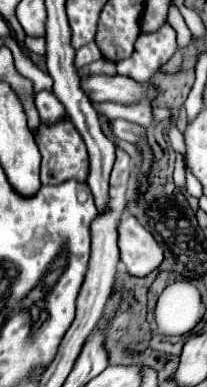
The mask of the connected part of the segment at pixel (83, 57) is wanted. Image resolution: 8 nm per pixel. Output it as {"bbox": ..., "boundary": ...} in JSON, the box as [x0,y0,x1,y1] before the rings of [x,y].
{"bbox":[75,43,101,69],"boundary":[[[95,43],[85,45],[85,47],[81,47],[81,49],[77,51],[77,57],[75,57],[75,67],[79,69],[79,67],[83,67],[83,65],[89,65],[89,63],[93,63],[93,61],[95,61],[95,57],[97,57],[97,59],[101,57],[101,53],[99,53],[97,45],[95,45]]]}

